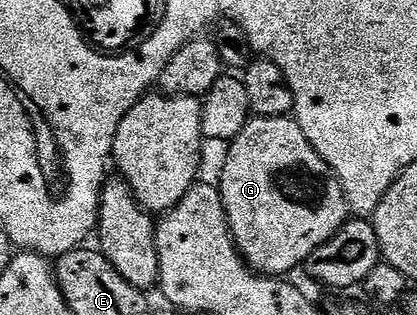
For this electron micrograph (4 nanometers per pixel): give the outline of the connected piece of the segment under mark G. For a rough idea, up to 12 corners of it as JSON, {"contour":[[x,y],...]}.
{"contour":[[250,118],[219,190],[254,272],[288,276],[350,218],[296,118]]}

